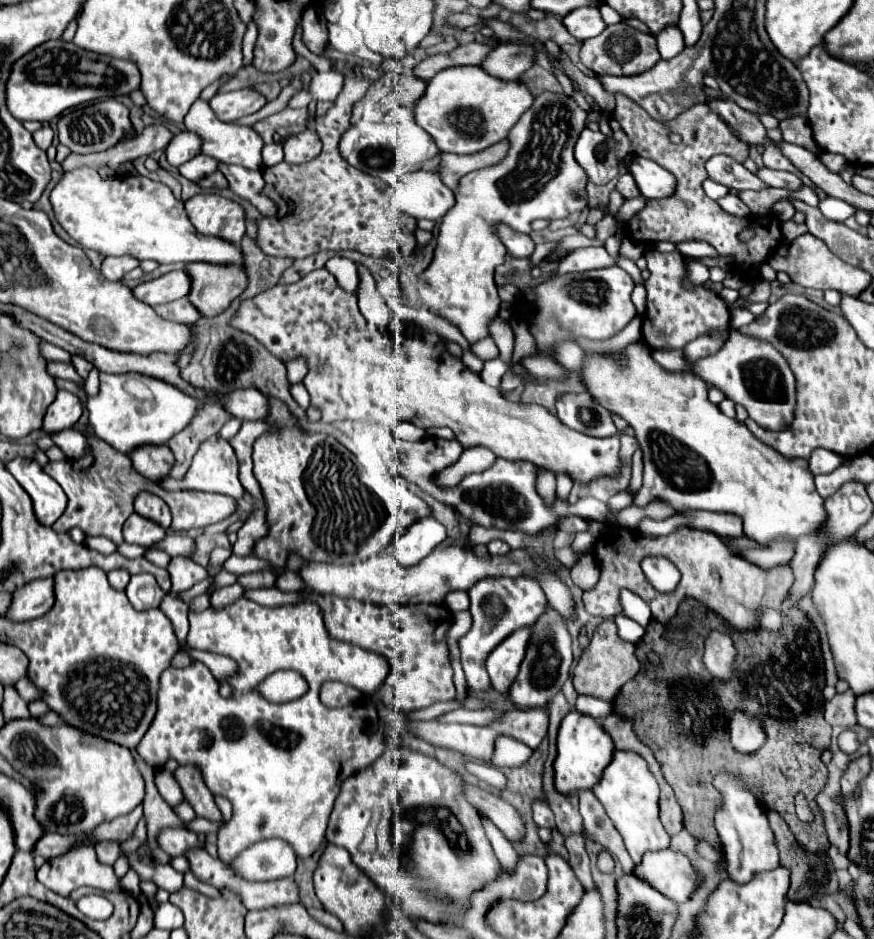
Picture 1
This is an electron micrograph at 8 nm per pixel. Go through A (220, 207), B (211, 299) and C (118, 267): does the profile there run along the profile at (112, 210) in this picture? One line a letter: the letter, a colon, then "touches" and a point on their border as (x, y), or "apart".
A: touches (203, 233)
B: touches (216, 264)
C: touches (123, 255)

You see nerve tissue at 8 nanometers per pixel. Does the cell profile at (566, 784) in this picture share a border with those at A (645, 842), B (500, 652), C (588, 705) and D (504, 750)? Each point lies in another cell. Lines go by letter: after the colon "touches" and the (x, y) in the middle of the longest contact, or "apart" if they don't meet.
A: touches (604, 769)
B: apart
C: touches (586, 714)
D: apart

